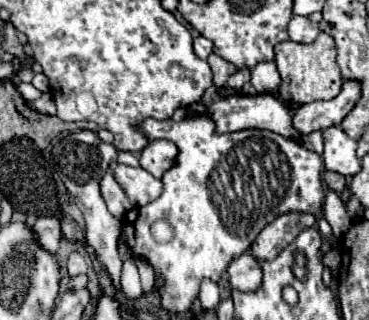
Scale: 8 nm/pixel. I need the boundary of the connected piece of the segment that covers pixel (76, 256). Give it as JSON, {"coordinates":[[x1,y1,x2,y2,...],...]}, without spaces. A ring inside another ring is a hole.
{"coordinates":[[72,253,68,257,68,273,70,273,70,277,86,273,86,263,84,263,84,257,80,253]]}

